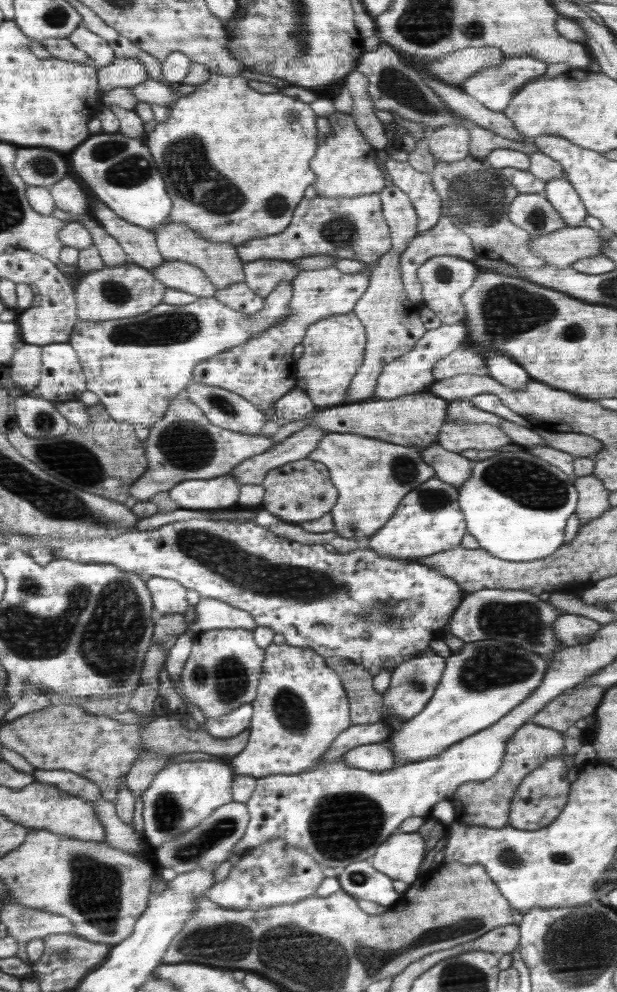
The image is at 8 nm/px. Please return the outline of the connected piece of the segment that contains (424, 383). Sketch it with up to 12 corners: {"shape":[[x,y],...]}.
{"shape":[[463,322],[427,330],[384,367],[372,398],[427,390],[434,364],[466,339]]}

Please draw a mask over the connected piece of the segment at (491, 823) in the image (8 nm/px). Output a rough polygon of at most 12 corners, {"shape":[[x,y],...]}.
{"shape":[[532,721],[508,740],[488,780],[449,800],[455,821],[508,825],[520,781],[561,754],[559,730]]}

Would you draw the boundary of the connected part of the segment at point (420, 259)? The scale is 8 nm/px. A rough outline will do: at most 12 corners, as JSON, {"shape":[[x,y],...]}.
{"shape":[[441,216],[417,235],[397,270],[412,303],[421,304],[418,268],[441,255],[476,258],[470,238]]}

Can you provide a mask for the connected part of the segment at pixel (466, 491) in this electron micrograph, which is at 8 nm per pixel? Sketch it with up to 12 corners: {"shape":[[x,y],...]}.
{"shape":[[526,450],[475,462],[466,531],[502,560],[545,559],[573,478]]}

